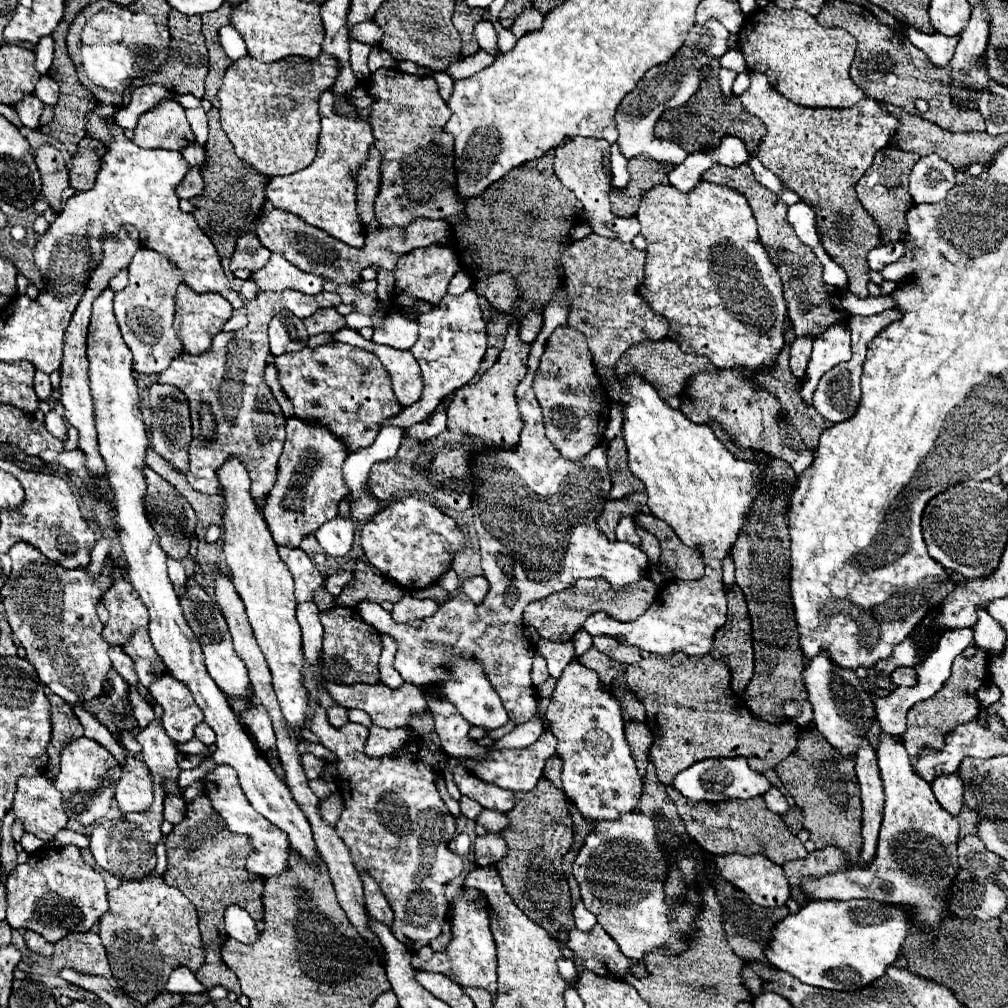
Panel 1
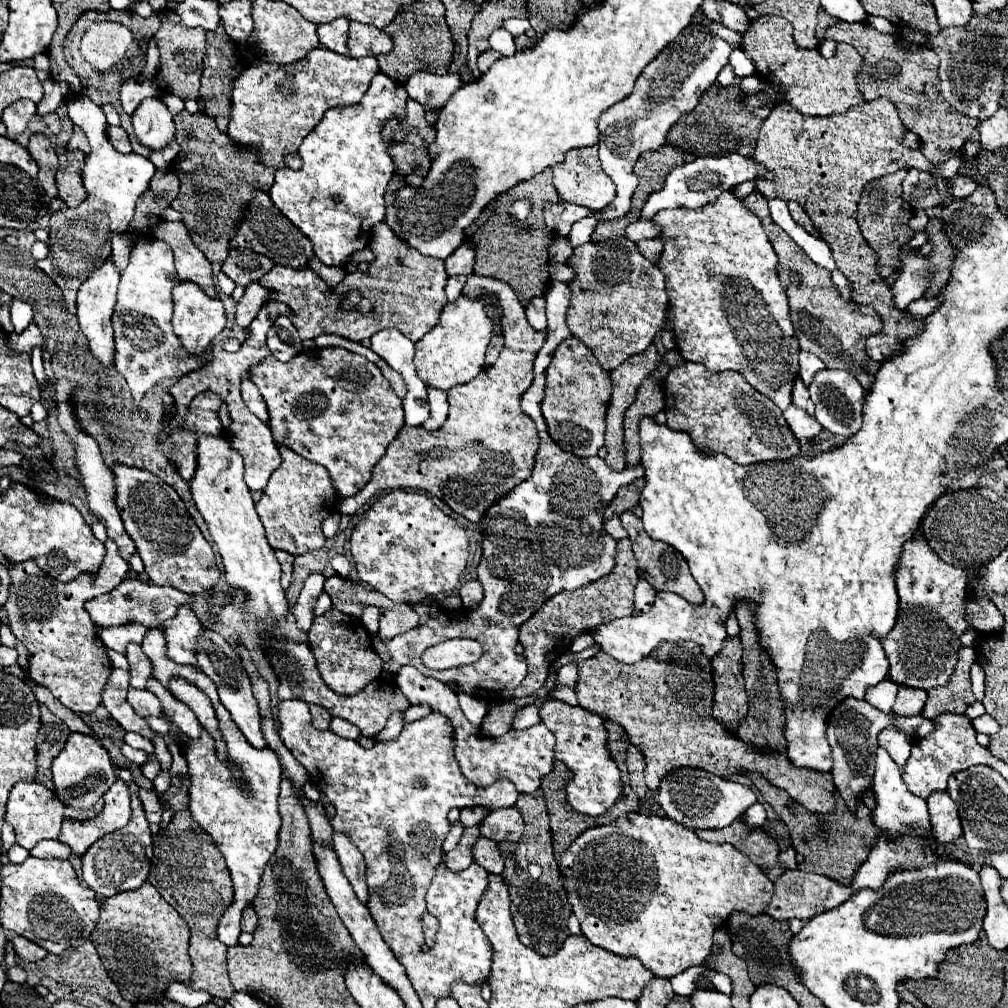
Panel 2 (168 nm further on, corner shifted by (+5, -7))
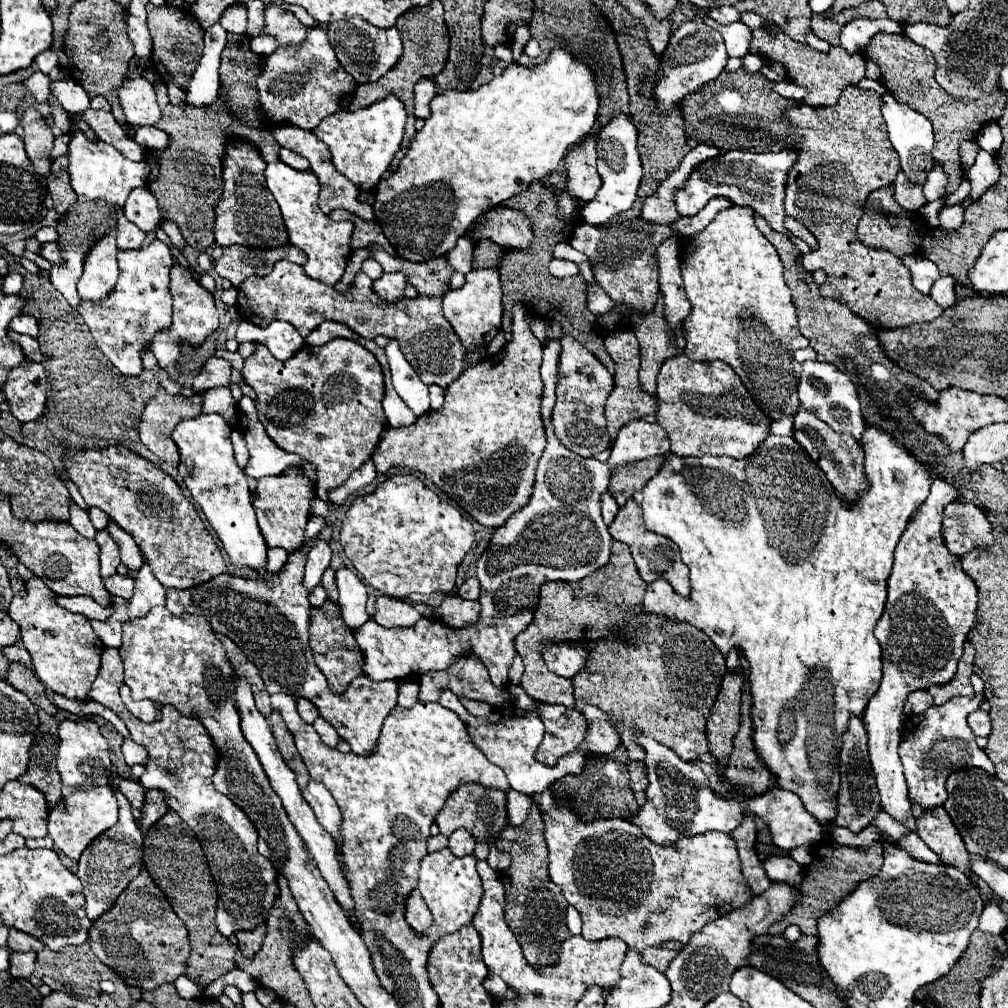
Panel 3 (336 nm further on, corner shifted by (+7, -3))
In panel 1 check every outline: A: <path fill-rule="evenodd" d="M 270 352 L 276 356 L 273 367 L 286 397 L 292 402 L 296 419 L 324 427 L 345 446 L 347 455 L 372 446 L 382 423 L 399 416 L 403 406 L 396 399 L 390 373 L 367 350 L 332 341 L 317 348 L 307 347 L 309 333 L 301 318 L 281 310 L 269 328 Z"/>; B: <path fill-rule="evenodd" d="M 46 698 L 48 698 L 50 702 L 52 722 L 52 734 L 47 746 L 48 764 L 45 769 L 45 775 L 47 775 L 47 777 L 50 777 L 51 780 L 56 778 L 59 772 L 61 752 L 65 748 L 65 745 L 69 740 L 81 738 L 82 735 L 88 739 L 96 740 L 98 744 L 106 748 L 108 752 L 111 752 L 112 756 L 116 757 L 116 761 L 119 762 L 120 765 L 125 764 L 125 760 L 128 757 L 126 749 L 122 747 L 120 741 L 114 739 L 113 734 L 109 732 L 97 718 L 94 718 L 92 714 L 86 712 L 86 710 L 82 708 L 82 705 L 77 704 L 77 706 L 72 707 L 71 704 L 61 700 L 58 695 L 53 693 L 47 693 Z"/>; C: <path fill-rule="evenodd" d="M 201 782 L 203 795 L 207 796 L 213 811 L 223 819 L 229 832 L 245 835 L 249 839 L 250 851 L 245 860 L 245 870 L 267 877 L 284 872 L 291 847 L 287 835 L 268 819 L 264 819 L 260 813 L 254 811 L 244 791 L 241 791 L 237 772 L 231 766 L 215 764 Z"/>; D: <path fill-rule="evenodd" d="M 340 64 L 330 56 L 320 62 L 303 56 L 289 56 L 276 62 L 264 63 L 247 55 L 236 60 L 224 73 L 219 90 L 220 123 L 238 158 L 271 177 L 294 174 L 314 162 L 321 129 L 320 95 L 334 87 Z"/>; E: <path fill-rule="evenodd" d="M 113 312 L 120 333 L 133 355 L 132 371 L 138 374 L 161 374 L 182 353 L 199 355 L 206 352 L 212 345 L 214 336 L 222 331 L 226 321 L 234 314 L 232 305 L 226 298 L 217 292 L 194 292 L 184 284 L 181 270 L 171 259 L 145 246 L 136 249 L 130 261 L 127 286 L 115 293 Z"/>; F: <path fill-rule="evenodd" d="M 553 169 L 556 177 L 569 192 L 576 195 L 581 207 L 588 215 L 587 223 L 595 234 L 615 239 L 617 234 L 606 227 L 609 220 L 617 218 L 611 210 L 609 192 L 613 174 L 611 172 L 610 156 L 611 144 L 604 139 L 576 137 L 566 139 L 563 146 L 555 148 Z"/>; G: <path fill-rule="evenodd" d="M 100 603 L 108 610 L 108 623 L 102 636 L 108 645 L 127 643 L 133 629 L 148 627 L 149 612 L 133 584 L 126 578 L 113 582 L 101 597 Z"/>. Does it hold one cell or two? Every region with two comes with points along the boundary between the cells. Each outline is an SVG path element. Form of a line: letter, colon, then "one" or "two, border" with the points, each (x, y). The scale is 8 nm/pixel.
A: two, border (306, 347), (291, 351), (276, 356)
B: two, border (72, 707), (71, 710), (79, 722), (83, 734)
C: one
D: one
E: two, border (183, 283), (175, 291), (172, 326), (182, 344), (184, 352)
F: one
G: one

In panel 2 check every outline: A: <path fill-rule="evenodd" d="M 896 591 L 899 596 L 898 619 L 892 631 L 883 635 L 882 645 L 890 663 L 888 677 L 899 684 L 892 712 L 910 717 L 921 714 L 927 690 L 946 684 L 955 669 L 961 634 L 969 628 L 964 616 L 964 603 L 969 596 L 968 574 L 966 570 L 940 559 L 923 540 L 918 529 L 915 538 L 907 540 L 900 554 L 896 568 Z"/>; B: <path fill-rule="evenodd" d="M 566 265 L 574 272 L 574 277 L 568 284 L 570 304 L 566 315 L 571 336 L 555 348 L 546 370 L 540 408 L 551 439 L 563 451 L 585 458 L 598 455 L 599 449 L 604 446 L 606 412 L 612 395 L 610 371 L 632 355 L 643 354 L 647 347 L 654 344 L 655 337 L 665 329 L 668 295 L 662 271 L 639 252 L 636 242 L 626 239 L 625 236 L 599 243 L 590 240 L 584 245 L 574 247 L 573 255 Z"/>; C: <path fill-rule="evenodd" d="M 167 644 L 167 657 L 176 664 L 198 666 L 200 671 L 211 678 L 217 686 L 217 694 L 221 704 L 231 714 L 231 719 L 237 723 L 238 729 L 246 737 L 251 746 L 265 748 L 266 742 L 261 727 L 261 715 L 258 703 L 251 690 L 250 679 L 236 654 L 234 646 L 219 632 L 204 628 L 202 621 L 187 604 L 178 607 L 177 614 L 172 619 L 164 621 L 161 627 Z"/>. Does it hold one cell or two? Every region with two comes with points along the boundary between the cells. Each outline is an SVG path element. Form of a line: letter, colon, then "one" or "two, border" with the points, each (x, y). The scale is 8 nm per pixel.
A: two, border (899, 685), (914, 686), (926, 690)
B: two, border (571, 336), (575, 336), (590, 351), (598, 364), (609, 372)
C: two, border (204, 628), (197, 639), (197, 645), (193, 654), (197, 665)

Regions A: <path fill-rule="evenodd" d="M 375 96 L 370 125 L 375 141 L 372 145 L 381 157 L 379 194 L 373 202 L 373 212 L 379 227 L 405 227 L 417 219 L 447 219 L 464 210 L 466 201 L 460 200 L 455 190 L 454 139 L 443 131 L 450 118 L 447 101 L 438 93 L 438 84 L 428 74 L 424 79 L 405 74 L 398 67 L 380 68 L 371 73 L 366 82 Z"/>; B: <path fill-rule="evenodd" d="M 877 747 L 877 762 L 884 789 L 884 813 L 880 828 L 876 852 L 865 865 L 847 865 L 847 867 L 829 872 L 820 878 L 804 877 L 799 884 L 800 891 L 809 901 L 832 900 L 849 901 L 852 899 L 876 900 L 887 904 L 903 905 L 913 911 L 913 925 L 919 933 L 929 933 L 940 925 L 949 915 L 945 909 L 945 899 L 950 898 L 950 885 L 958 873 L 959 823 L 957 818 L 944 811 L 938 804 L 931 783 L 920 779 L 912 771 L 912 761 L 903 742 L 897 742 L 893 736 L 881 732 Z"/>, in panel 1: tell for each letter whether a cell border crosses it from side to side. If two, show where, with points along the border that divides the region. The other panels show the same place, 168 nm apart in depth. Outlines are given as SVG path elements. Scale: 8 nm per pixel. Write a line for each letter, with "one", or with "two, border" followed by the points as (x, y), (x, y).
A: one
B: one

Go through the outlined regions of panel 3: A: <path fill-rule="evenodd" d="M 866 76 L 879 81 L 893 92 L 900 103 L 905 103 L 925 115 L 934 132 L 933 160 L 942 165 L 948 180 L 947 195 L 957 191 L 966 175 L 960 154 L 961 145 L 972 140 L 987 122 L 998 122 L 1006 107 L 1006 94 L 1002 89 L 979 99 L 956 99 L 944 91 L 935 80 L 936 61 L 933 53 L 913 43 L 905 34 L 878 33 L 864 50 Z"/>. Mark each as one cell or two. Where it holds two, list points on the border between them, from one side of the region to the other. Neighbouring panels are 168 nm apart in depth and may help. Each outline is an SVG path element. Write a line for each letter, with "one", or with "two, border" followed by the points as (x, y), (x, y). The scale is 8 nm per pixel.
A: one

